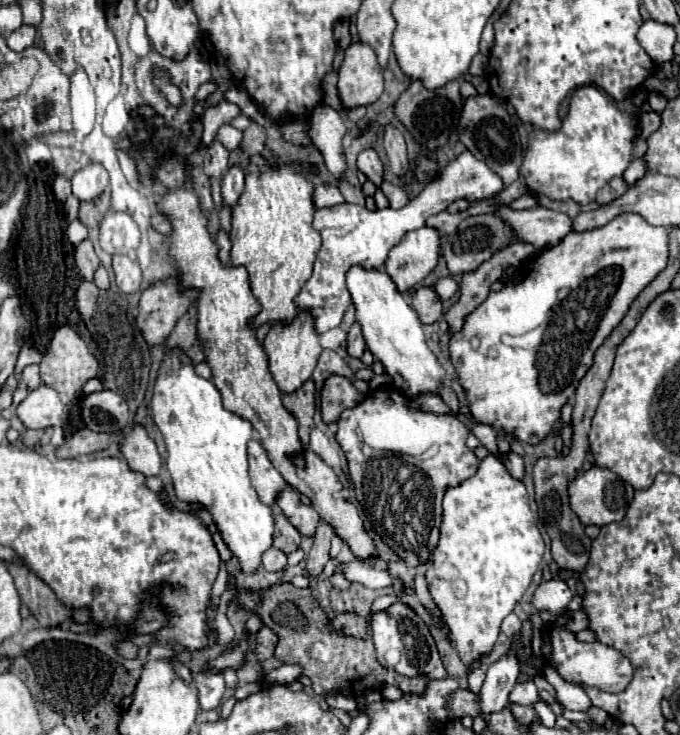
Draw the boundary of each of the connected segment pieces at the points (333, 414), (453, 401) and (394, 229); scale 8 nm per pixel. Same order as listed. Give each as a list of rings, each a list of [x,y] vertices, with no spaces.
[[[330,376],[322,388],[322,420],[326,424],[336,422],[346,408],[356,406],[364,396],[344,376]]]
[[[442,388],[440,390],[440,398],[452,408],[452,414],[458,414],[460,404],[458,404],[458,396],[456,396],[456,392],[452,388]]]
[[[462,152],[452,162],[442,168],[440,178],[426,184],[422,194],[418,194],[410,204],[402,210],[368,210],[358,204],[336,204],[328,208],[318,208],[314,214],[314,228],[322,236],[322,248],[314,262],[314,272],[310,280],[302,286],[296,296],[296,306],[300,310],[310,310],[316,316],[316,332],[324,334],[336,326],[340,326],[344,312],[352,304],[352,298],[346,290],[346,272],[350,266],[362,266],[364,270],[378,270],[386,262],[386,254],[390,246],[396,246],[402,240],[402,234],[410,230],[422,228],[426,218],[448,208],[450,202],[468,198],[472,202],[496,196],[504,188],[502,180],[480,160],[476,160],[470,152]]]

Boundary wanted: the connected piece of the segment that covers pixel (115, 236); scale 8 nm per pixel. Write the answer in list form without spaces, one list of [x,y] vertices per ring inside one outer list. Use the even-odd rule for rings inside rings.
[[[110,208],[100,222],[100,246],[108,254],[134,254],[138,242],[140,232],[132,216]]]

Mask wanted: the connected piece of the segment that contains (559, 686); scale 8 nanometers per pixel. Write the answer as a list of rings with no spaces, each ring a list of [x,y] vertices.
[[[546,664],[546,666],[542,666],[540,670],[542,670],[544,678],[554,686],[556,696],[558,696],[560,704],[562,704],[566,710],[586,712],[586,710],[592,706],[592,702],[590,702],[590,698],[586,696],[586,692],[584,692],[580,686],[576,686],[576,684],[570,684],[570,688],[568,688],[568,682],[556,672],[554,666]]]

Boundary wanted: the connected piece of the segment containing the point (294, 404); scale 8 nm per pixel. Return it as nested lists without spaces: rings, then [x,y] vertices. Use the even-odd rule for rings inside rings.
[[[310,378],[296,392],[284,394],[282,402],[296,416],[296,420],[300,424],[300,428],[298,428],[300,440],[302,440],[302,446],[306,446],[308,438],[310,438],[310,432],[314,428],[314,422],[312,422],[314,408],[316,408],[316,386],[314,386],[314,380]]]

